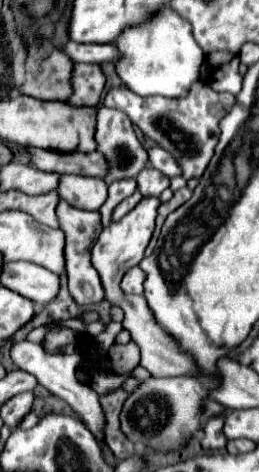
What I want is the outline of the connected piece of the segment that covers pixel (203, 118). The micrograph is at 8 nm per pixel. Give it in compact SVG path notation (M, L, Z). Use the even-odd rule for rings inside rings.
M196 82L186 98L176 100L168 100L164 96L142 98L130 92L128 88L112 88L104 98L104 106L122 110L148 138L152 138L160 146L166 146L168 152L172 152L180 162L184 178L188 180L194 176L202 176L210 158L214 156L214 148L220 138L218 124L224 118L224 114L228 114L232 100L234 96L226 92L216 94L208 84Z

